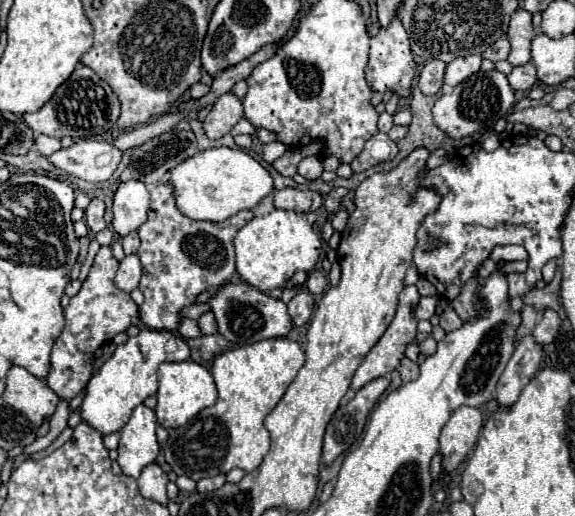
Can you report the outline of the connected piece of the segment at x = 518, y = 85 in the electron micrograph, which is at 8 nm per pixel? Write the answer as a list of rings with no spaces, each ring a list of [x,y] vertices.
[[[530,61],[526,65],[514,67],[512,73],[508,75],[508,81],[510,81],[510,87],[514,91],[530,91],[536,85],[536,67],[534,67],[534,63]]]

